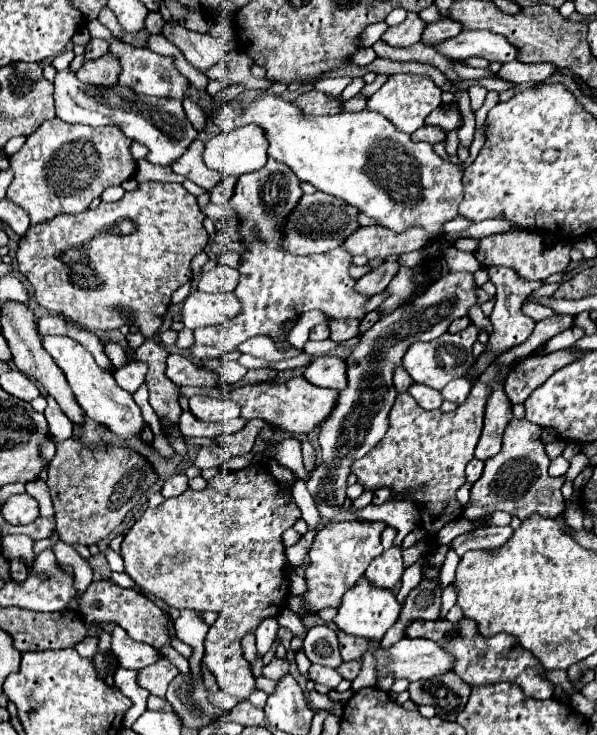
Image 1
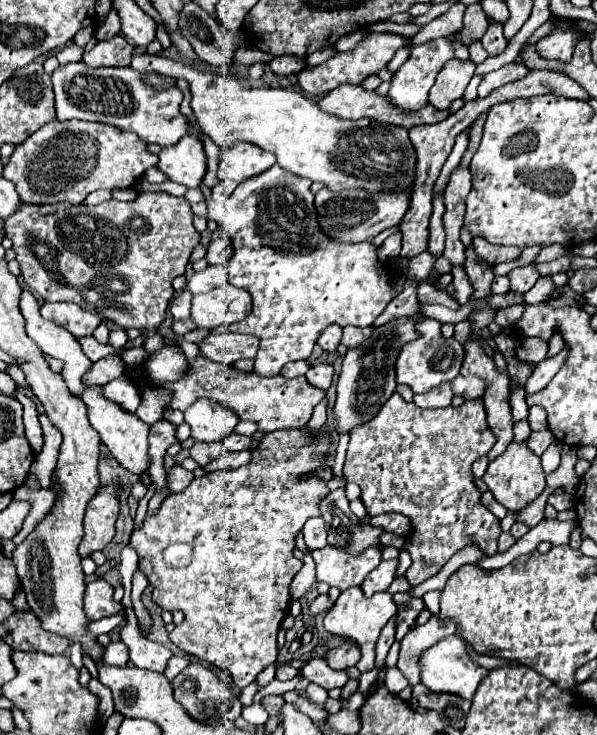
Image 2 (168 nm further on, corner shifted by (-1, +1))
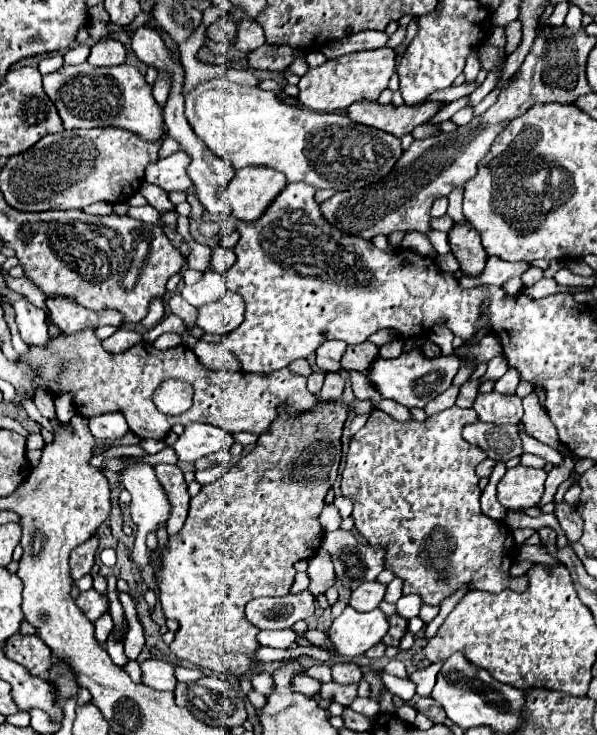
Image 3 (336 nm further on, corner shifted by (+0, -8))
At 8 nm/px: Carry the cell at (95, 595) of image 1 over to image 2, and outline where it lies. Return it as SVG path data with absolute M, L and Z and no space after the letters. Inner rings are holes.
M95 579L87 583L85 589L85 611L91 621L115 615L123 609L121 603L113 601L113 587L105 579Z

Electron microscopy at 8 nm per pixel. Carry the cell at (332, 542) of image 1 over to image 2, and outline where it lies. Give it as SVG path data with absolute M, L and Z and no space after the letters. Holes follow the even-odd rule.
M327 545L313 551L311 557L317 565L317 581L325 581L341 591L361 585L367 573L381 563L381 551L377 547L369 547L363 555L353 557L337 547Z

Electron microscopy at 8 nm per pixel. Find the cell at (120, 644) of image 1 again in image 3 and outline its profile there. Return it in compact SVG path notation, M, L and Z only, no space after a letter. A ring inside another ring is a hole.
M144 660L142 668L142 682L154 690L174 690L174 666L164 660Z

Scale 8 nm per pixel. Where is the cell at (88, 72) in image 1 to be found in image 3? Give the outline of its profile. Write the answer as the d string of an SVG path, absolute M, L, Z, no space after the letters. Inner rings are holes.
M118 40L96 42L88 56L88 64L92 66L118 66L126 62L126 48Z

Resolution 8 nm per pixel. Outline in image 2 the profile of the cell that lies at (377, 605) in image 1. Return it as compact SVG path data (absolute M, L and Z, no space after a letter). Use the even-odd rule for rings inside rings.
M361 587L345 589L339 599L335 601L335 607L325 615L325 629L333 635L355 639L361 647L361 659L356 667L361 672L371 671L375 667L375 643L379 637L379 631L387 625L387 621L395 615L395 603L391 593L375 593L373 597L365 597Z

